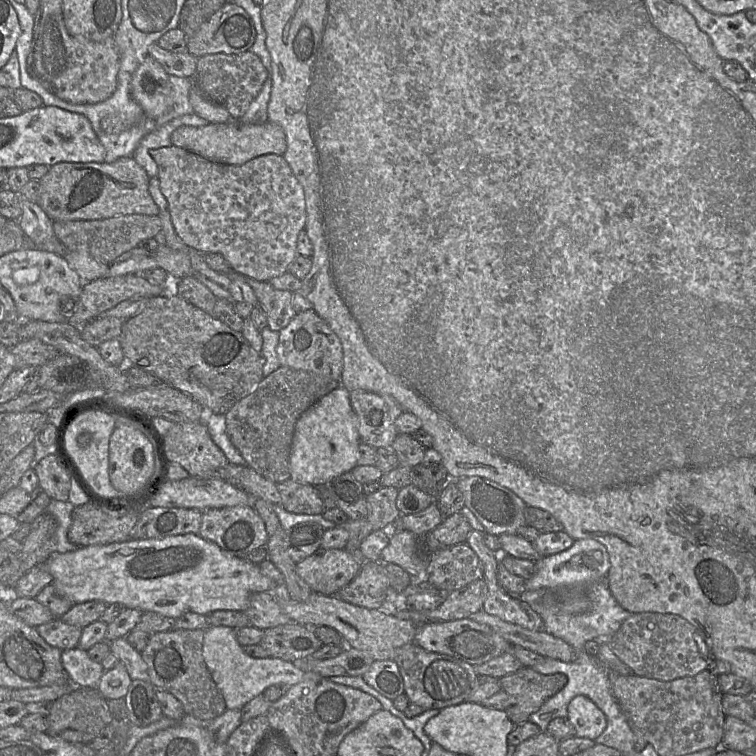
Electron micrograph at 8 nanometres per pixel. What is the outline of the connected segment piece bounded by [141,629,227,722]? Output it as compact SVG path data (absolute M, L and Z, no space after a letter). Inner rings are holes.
M172 629L154 633L141 655L147 664L150 683L156 689L173 694L182 703L185 714L210 722L223 714L227 707L202 655L205 631Z

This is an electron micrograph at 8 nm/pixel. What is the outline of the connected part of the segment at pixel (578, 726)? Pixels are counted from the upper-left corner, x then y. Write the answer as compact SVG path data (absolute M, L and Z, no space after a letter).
M575 696L570 701L567 711L567 718L578 737L595 740L607 727L605 714L587 696Z

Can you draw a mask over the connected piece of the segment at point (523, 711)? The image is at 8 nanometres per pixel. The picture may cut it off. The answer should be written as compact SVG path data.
M522 667L499 680L501 690L509 697L505 712L516 725L529 721L530 715L567 683L567 677L563 674L544 675L531 667Z

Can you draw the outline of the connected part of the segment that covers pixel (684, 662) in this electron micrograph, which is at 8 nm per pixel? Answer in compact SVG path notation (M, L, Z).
M633 613L608 641L612 651L632 673L660 681L694 676L714 659L694 627L684 618L669 613Z

